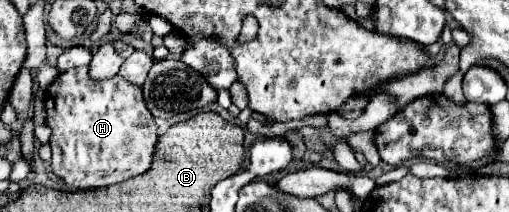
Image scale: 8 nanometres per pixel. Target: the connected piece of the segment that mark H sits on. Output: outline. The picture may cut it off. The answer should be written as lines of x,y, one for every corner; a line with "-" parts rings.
74,67
56,77
46,91
46,125
52,129
52,171
70,189
94,189
122,183
150,169
154,147
158,143
158,127
148,111
142,89
130,85
120,75
104,81
94,81
88,75
88,67

